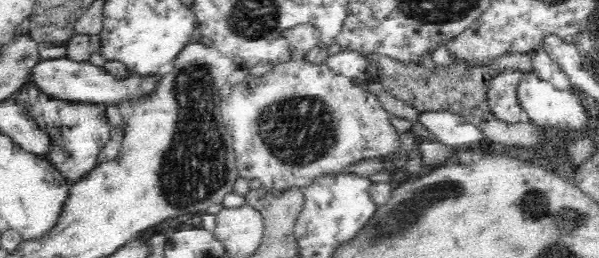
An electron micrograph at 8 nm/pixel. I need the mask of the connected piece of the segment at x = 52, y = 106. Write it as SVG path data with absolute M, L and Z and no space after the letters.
M28 81L16 92L16 103L24 107L38 127L52 137L52 152L45 158L60 169L68 181L76 182L99 163L99 152L110 140L112 128L106 117L106 105L56 99L42 91L34 81Z

